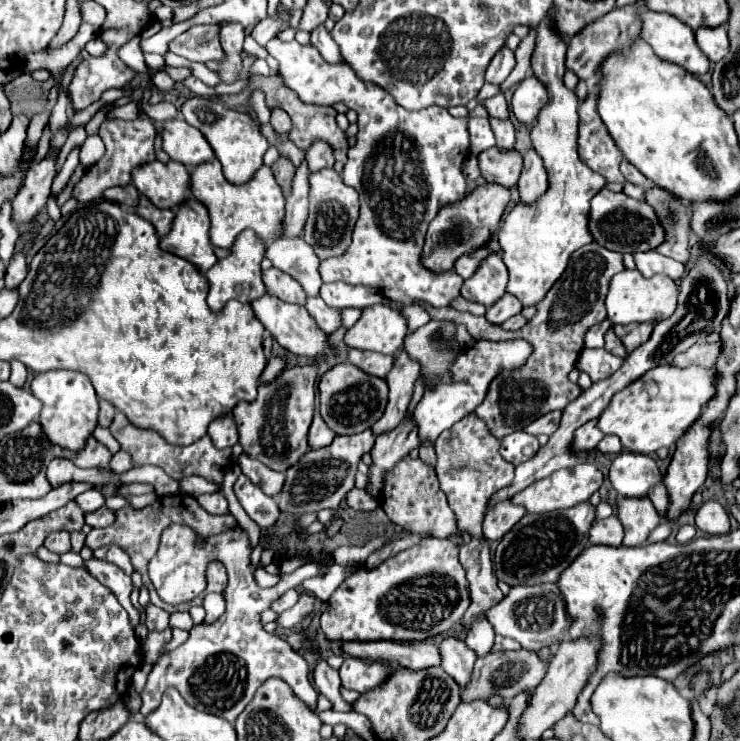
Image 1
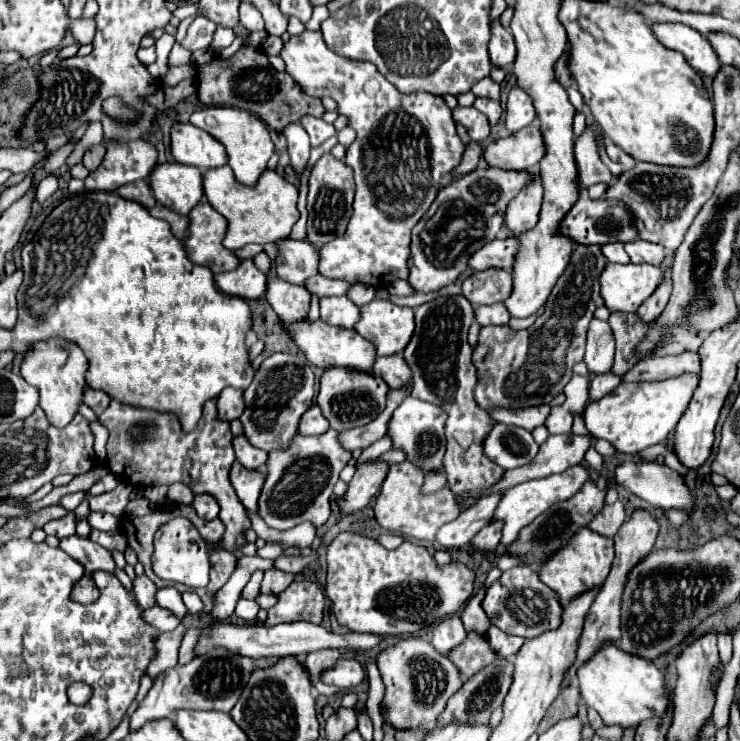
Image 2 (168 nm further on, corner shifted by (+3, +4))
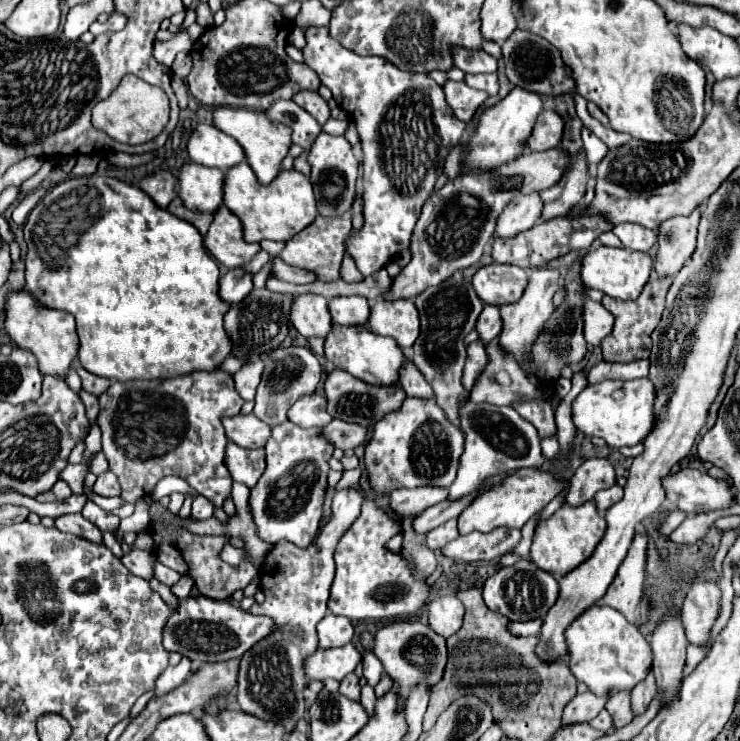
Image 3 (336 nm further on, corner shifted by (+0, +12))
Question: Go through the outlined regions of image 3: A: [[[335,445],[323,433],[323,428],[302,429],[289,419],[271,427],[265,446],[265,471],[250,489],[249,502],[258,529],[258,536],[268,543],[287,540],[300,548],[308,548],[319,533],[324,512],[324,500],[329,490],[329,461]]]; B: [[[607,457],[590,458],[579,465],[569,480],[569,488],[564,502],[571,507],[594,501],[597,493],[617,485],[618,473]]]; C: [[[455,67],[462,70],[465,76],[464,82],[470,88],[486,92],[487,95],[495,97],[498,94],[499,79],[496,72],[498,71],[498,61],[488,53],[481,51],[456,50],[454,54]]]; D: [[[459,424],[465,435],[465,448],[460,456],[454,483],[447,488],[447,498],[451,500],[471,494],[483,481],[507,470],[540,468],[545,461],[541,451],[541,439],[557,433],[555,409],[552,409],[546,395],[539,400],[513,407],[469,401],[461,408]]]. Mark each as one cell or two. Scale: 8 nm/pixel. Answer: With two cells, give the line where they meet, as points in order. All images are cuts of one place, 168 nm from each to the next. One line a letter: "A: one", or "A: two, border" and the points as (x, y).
A: one
B: one
C: two, border (495, 73), (480, 74), (466, 75)
D: two, border (513, 406), (529, 421), (541, 438)

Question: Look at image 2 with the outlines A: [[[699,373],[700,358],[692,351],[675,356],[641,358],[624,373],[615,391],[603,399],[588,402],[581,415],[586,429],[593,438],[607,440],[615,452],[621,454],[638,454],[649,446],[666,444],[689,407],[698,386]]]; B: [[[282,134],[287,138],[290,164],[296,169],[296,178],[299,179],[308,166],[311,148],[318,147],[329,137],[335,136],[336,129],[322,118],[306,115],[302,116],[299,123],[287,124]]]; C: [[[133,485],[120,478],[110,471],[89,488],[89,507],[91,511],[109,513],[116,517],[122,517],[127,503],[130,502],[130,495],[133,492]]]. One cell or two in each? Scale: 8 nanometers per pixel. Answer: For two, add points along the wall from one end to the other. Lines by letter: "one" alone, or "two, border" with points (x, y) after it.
A: two, border (698, 374), (695, 372), (684, 372), (659, 380), (620, 383)
B: two, border (299, 122), (309, 136), (311, 147)
C: two, border (120, 481), (112, 489), (90, 496)

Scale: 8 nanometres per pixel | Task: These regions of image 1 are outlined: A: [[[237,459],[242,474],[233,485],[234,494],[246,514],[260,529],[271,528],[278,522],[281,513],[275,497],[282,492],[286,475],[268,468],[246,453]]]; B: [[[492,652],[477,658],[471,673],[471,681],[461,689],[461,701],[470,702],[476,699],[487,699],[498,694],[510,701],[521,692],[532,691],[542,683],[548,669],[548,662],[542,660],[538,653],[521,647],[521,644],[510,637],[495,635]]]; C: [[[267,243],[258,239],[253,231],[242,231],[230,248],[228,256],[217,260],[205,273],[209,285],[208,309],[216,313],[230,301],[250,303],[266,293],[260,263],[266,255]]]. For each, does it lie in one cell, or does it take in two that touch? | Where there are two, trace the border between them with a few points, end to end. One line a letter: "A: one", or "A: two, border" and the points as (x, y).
A: two, border (242, 473), (267, 495), (274, 497)
B: two, border (521, 647), (512, 650), (493, 651)
C: one

